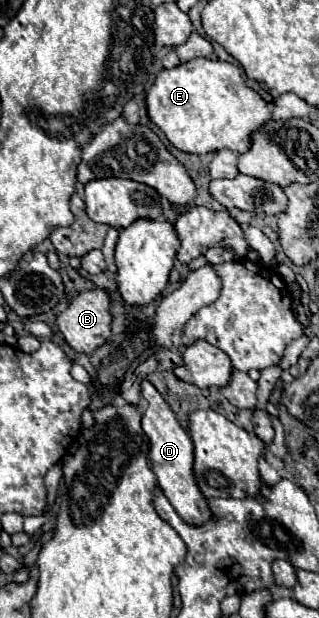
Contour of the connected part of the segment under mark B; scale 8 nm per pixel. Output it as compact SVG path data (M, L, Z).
M93 289L79 293L71 305L57 315L55 325L75 351L89 353L109 339L109 321L109 297L103 289Z

